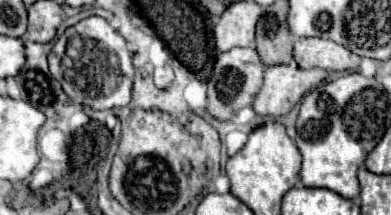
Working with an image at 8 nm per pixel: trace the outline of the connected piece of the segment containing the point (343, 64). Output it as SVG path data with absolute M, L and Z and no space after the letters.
M298 37L294 59L302 69L320 67L332 71L350 71L360 65L360 57L346 47L322 37Z

